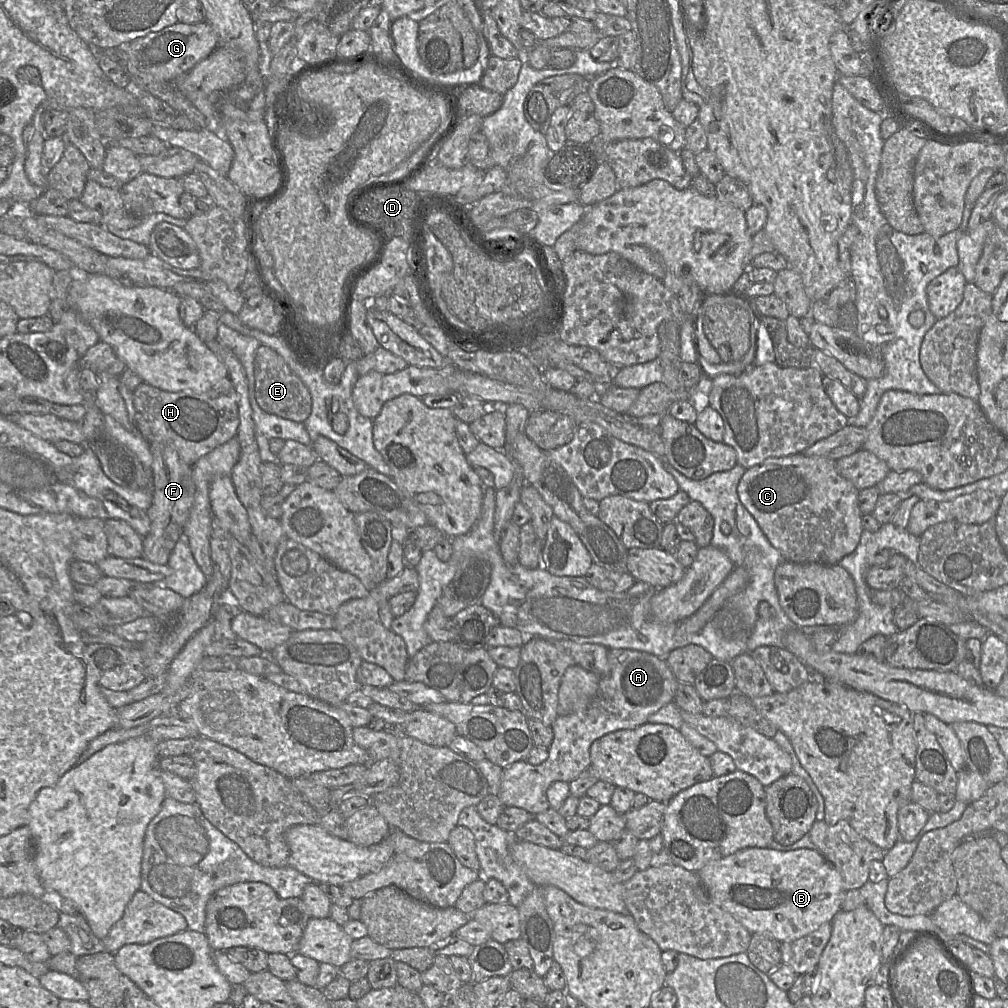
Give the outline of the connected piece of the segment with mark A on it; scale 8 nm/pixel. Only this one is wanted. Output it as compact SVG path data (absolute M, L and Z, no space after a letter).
M609 649L610 673L599 679L596 696L584 709L557 716L552 724L553 740L547 759L539 765L518 761L503 769L497 797L505 807L524 809L532 816L550 808L546 791L556 781L575 780L590 766L590 746L606 734L619 730L635 729L647 723L650 715L674 702L678 684L665 658L630 650Z

